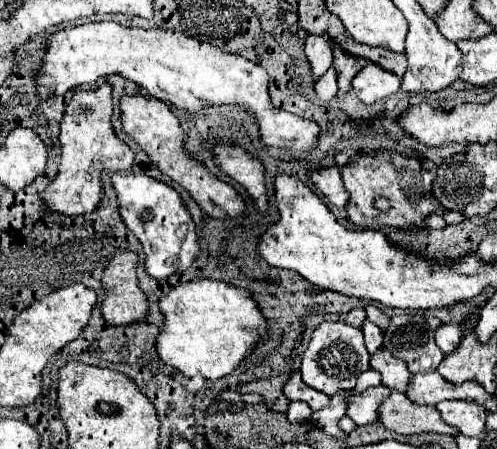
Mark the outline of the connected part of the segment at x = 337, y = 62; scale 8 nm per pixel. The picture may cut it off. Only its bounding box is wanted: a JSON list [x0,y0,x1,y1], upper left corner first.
[333,45,371,95]

